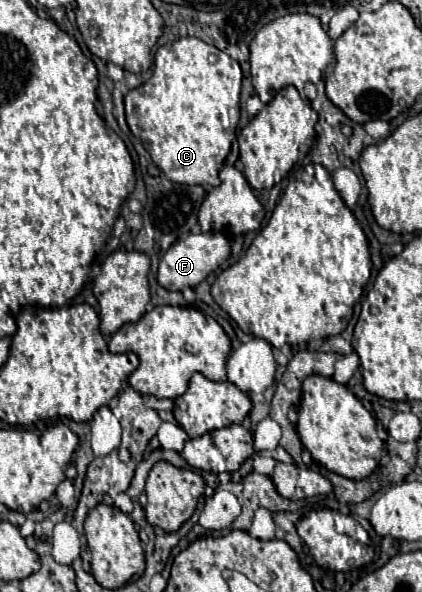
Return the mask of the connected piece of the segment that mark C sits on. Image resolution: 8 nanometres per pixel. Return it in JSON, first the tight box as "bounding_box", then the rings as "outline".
{"bounding_box":[124,37,240,187],"outline":[[[182,37],[174,43],[162,45],[156,51],[152,77],[144,85],[128,91],[128,95],[124,97],[124,110],[130,131],[142,141],[152,161],[164,171],[166,177],[170,177],[170,181],[210,187],[216,187],[220,183],[218,171],[222,169],[224,159],[237,137],[240,83],[240,65],[214,45],[208,45],[196,37]]]}

